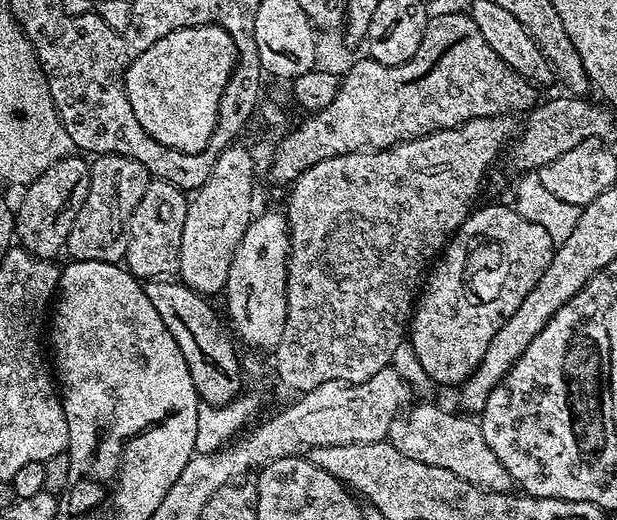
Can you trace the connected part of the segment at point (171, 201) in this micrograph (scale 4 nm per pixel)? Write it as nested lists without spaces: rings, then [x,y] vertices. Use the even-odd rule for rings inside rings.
[[[153,179],[146,186],[146,194],[134,206],[134,214],[130,214],[128,219],[128,245],[123,263],[129,272],[137,280],[143,282],[146,280],[158,280],[171,277],[180,271],[180,247],[182,246],[182,225],[186,222],[186,210],[188,209],[189,197],[185,189],[174,186],[165,180]]]

